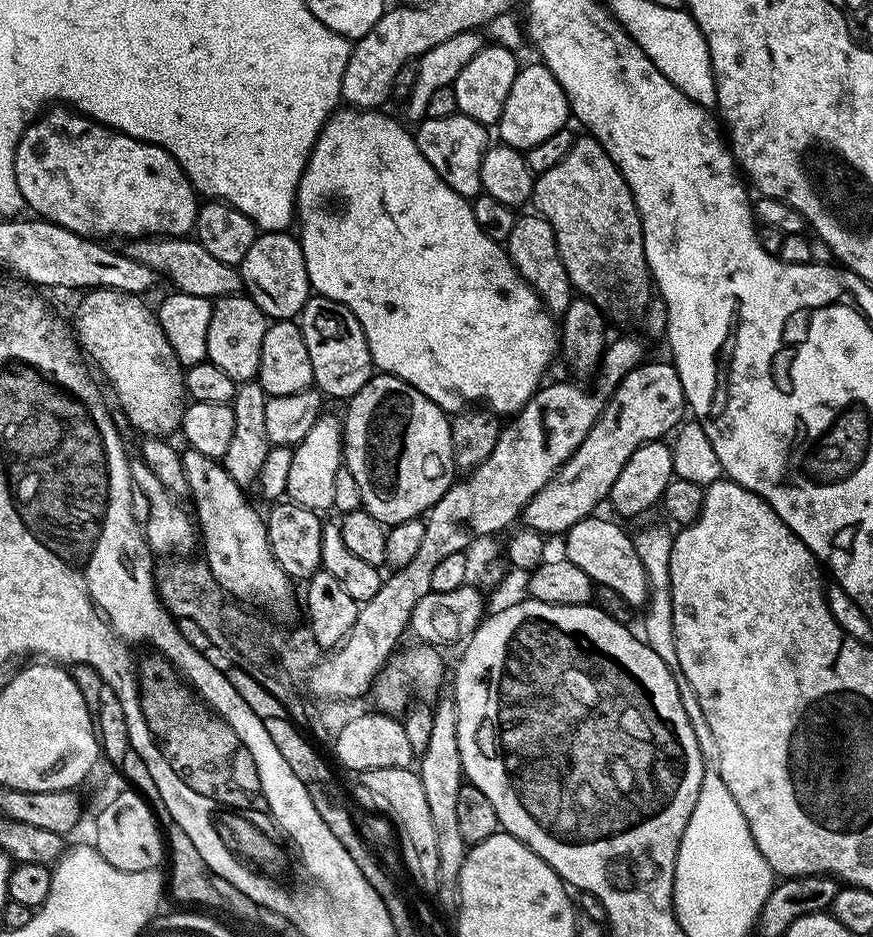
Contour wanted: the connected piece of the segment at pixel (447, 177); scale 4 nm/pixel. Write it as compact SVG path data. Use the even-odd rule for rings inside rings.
M455 115L446 118L425 118L419 121L414 135L416 145L422 150L426 162L434 166L434 170L460 196L475 198L481 195L480 171L482 158L490 147L489 129L469 116Z

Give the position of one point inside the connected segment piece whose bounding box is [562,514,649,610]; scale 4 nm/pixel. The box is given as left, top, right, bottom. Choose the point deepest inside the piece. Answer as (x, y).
(601, 549)

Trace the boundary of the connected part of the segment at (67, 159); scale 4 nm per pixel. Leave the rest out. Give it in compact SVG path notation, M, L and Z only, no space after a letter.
M52 106L36 117L22 134L16 147L14 158L14 174L18 182L18 190L22 190L22 198L29 209L33 208L35 215L42 220L62 226L79 236L89 238L108 238L104 236L120 236L119 238L135 238L137 236L188 236L195 229L196 213L198 211L198 193L188 181L188 175L182 166L166 150L157 144L148 144L145 140L136 140L121 132L114 132L103 124L97 124L90 117L83 115L67 106Z

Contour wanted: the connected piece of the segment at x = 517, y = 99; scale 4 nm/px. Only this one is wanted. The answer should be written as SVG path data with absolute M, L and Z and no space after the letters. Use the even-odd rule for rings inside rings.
M533 62L517 71L514 86L510 86L510 94L506 98L506 106L502 106L502 114L498 121L500 128L499 143L508 144L511 148L527 150L538 146L550 134L558 134L569 123L570 109L568 95L558 86L558 78L550 74L550 70L542 63Z

